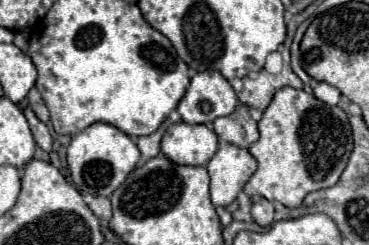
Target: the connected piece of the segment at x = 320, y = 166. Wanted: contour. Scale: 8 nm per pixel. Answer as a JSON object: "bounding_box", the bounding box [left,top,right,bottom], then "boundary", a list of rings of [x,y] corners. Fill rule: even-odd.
{"bounding_box":[244,89,352,207],"boundary":[[[278,89],[258,121],[258,131],[260,139],[248,149],[258,167],[244,185],[244,193],[248,197],[262,195],[286,207],[298,207],[308,193],[332,187],[352,153],[352,129],[346,113],[318,101],[304,89]]]}

